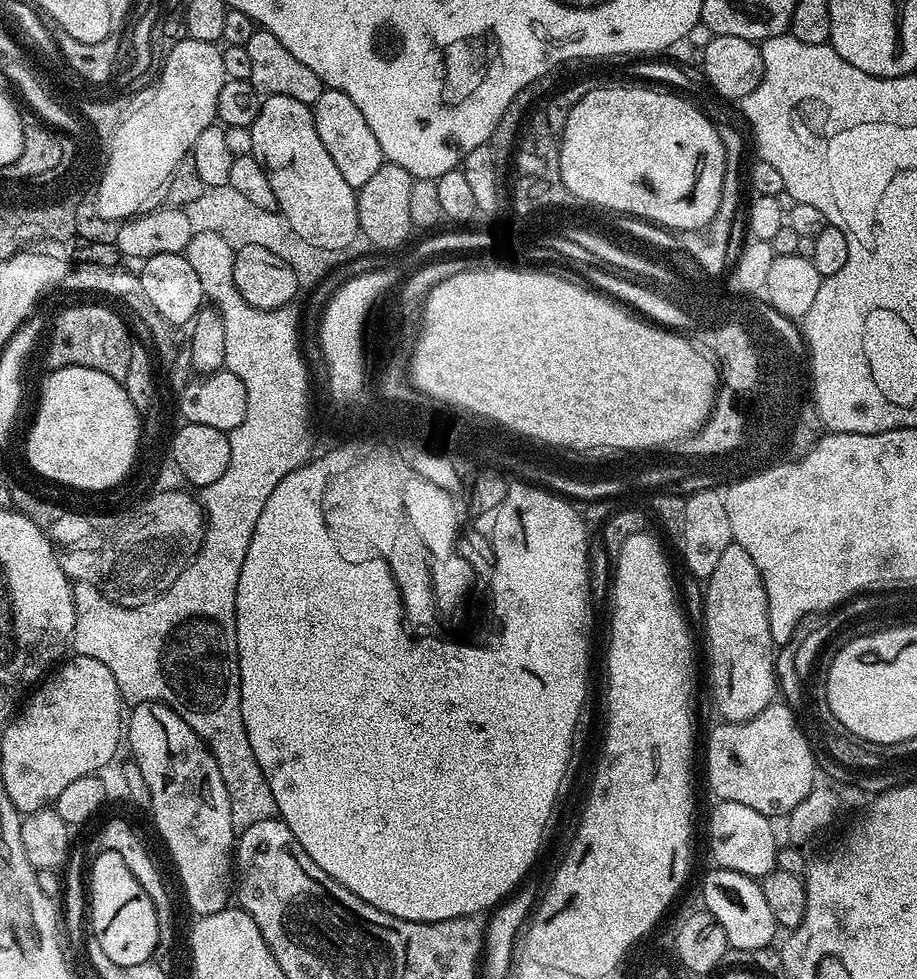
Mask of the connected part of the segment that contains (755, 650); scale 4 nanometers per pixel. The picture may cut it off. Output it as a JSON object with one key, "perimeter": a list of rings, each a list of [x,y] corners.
{"perimeter":[[[726,546],[714,574],[706,578],[704,588],[704,640],[708,643],[708,676],[712,679],[712,700],[725,721],[740,724],[754,718],[778,696],[776,674],[777,645],[770,638],[770,618],[768,617],[768,599],[762,574],[754,566],[754,558],[742,550],[742,546]]]}

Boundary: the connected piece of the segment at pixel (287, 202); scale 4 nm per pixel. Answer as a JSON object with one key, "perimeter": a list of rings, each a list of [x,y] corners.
{"perimeter":[[[265,96],[264,105],[258,118],[251,126],[252,155],[266,170],[270,178],[270,186],[274,190],[274,198],[279,215],[284,215],[287,231],[293,232],[302,242],[310,242],[310,246],[322,246],[322,250],[334,250],[343,253],[361,235],[358,222],[358,206],[356,205],[357,189],[342,178],[338,166],[334,166],[334,158],[322,146],[322,138],[318,138],[318,130],[314,126],[314,118],[309,105],[294,102],[294,98],[285,96]]]}

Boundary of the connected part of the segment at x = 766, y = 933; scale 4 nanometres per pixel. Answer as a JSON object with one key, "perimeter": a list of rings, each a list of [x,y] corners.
{"perimeter":[[[713,867],[711,871],[704,876],[703,907],[726,930],[729,949],[756,952],[766,947],[778,933],[778,925],[774,914],[770,914],[766,894],[762,894],[760,880],[725,868]]]}

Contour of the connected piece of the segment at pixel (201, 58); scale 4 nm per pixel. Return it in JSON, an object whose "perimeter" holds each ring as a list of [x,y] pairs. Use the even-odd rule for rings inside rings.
{"perimeter":[[[180,39],[165,58],[164,78],[160,92],[152,96],[116,136],[116,148],[112,148],[112,164],[108,166],[100,201],[95,215],[102,219],[124,220],[124,212],[146,202],[156,191],[163,189],[174,170],[189,159],[198,134],[216,120],[218,93],[226,79],[222,66],[222,48],[219,43]],[[130,179],[130,185],[126,182]]]}

